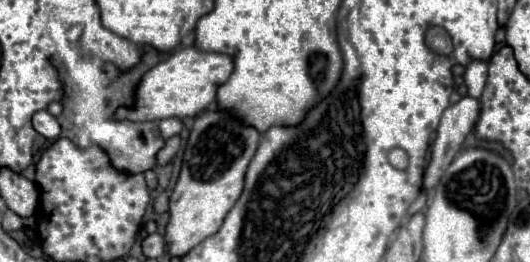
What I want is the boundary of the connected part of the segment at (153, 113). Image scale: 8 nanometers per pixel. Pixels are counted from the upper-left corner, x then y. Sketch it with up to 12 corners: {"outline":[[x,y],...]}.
{"outline":[[175,50],[143,74],[135,122],[203,112],[233,72],[227,54]]}

